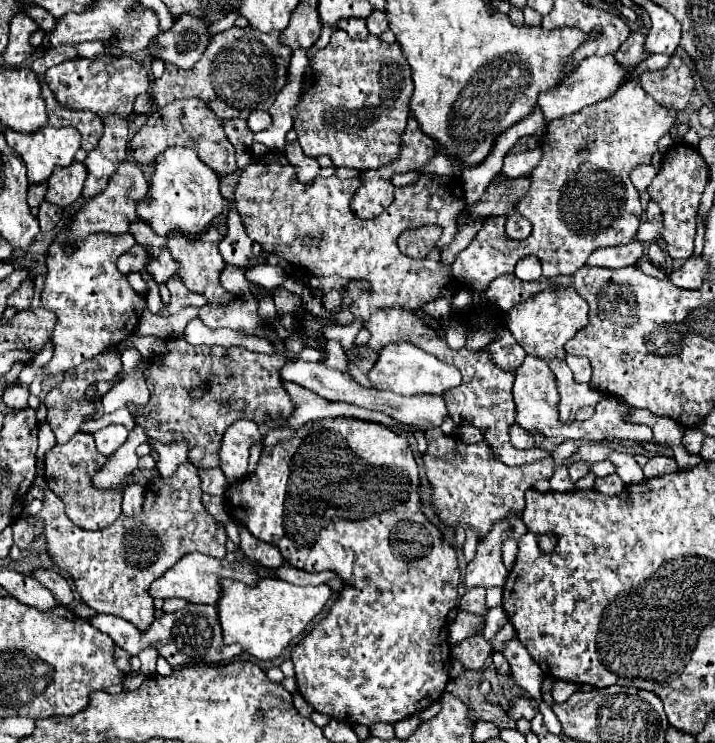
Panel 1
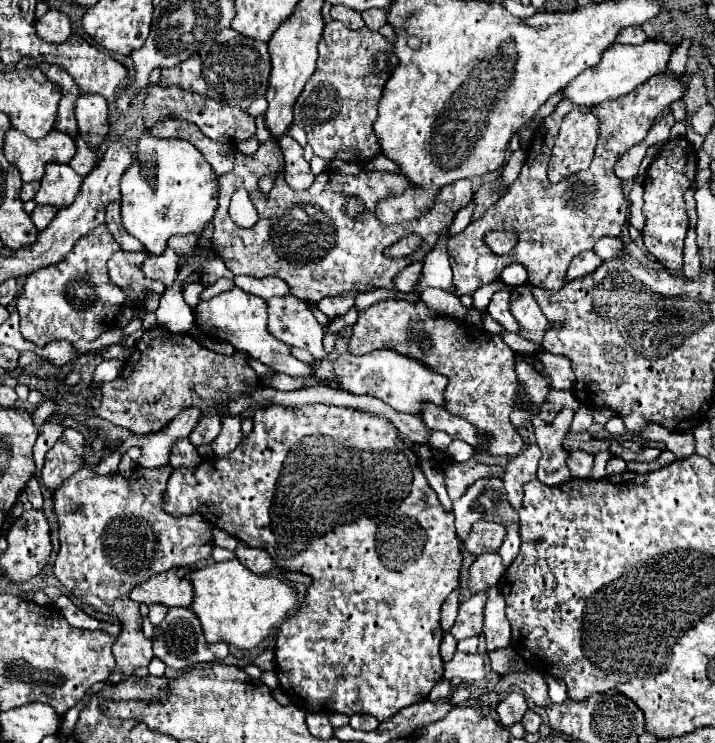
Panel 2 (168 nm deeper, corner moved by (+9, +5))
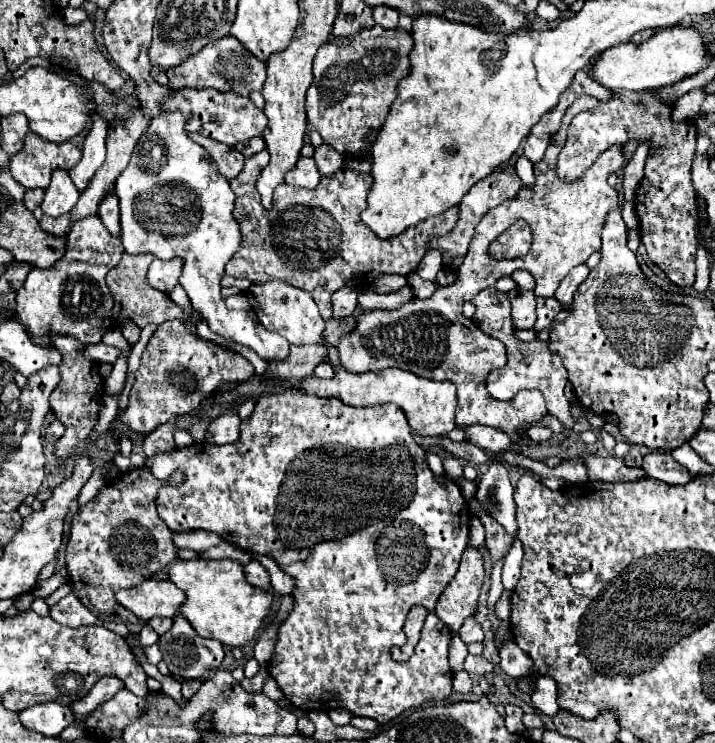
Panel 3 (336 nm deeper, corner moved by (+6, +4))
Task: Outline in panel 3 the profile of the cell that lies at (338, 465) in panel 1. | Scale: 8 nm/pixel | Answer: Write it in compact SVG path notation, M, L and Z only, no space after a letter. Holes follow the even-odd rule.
M288 389L282 393L262 393L256 401L254 413L242 421L240 425L240 439L232 445L210 445L210 443L194 443L184 449L176 449L170 453L158 453L154 457L146 459L146 467L150 473L166 481L168 475L172 475L176 469L180 469L186 475L186 481L178 489L168 489L168 485L160 487L156 497L158 515L166 521L170 531L174 533L190 533L190 531L212 531L218 533L228 543L250 551L258 555L266 555L274 559L280 569L290 575L296 581L296 587L292 591L294 607L290 615L280 623L278 627L278 639L274 653L266 665L268 673L276 679L280 689L284 691L286 699L298 709L304 711L332 711L332 709L346 709L352 715L358 717L370 717L376 723L384 725L390 719L398 717L402 711L422 705L424 701L442 701L452 693L452 669L448 665L448 643L452 639L452 631L442 625L442 621L436 617L436 601L446 589L446 585L452 581L452 577L458 571L458 563L462 557L462 551L468 547L468 531L470 531L470 513L468 503L462 497L460 487L454 481L446 481L444 485L436 481L434 473L430 471L426 463L424 449L414 441L412 431L408 429L408 421L404 417L404 411L398 405L372 405L372 407L352 407L344 405L336 397L312 397L306 395L300 389ZM414 605L420 605L428 611L420 641L416 645L416 651L410 661L396 663L390 657L390 649L394 645L404 645L406 635L402 631L406 615Z

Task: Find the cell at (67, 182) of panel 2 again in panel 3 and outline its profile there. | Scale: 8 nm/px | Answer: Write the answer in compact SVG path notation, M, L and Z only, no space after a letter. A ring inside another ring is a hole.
M56 169L56 173L52 173L52 183L46 189L44 201L42 201L42 211L44 215L50 217L60 217L72 211L72 207L78 201L78 189L72 185L68 171L64 169Z

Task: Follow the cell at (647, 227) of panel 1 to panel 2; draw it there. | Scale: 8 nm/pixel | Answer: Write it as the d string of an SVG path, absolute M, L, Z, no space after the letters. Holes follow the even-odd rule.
M605 236L605 238L601 238L595 244L593 250L597 250L597 256L603 256L603 260L611 260L627 254L623 241L617 236Z

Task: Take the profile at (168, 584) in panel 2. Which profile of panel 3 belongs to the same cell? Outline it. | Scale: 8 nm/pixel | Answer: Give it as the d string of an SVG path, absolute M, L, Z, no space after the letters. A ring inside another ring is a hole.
M148 579L138 587L120 589L116 601L138 619L150 621L152 617L174 617L180 601L184 601L184 591L176 589L170 581Z

